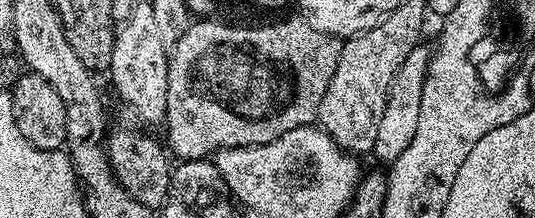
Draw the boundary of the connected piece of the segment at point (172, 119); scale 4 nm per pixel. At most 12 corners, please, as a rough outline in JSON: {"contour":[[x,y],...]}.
{"contour":[[195,20],[170,47],[179,160],[312,125],[343,42]]}

